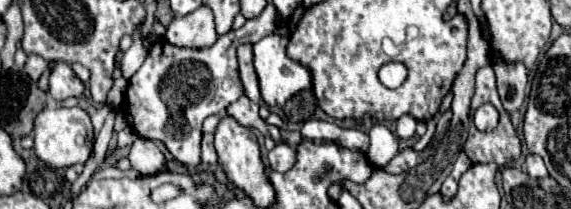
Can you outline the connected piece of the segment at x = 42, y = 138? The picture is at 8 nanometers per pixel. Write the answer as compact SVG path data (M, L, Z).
M45 108L35 118L35 154L39 160L53 168L69 168L73 164L85 164L93 152L93 124L85 110L81 108Z

